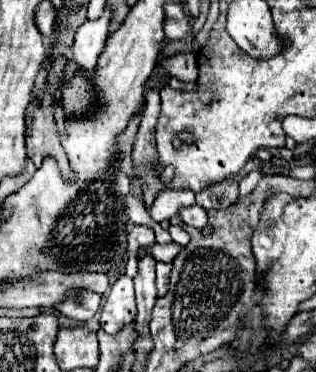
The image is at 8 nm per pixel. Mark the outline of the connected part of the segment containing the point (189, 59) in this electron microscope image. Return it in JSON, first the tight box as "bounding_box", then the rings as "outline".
{"bounding_box":[159,50,197,82],"outline":[[[163,50],[159,52],[159,64],[181,82],[195,82],[197,80],[197,56],[195,54],[177,54],[171,58],[163,56]]]}

